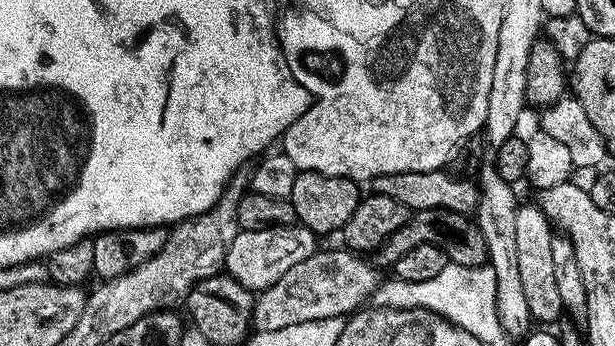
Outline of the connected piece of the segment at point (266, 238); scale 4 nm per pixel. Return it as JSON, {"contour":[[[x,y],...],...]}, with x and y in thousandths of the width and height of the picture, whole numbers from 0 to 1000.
{"contour":[[[441,653],[423,665],[382,668],[372,717],[367,723],[366,783],[390,827],[397,827],[405,844],[426,847],[431,832],[439,832],[455,803],[462,803],[488,751],[502,740],[512,714],[512,673],[489,653]]]}

